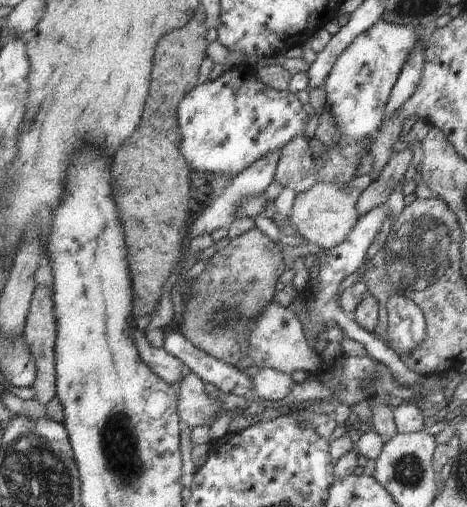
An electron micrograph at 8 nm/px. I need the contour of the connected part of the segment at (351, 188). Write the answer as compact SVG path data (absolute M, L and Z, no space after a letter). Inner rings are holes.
M369 175L355 178L351 183L335 185L320 181L310 190L299 193L289 216L292 228L305 239L321 249L333 249L341 245L358 224L361 214L356 205L361 194L369 189L372 179Z

